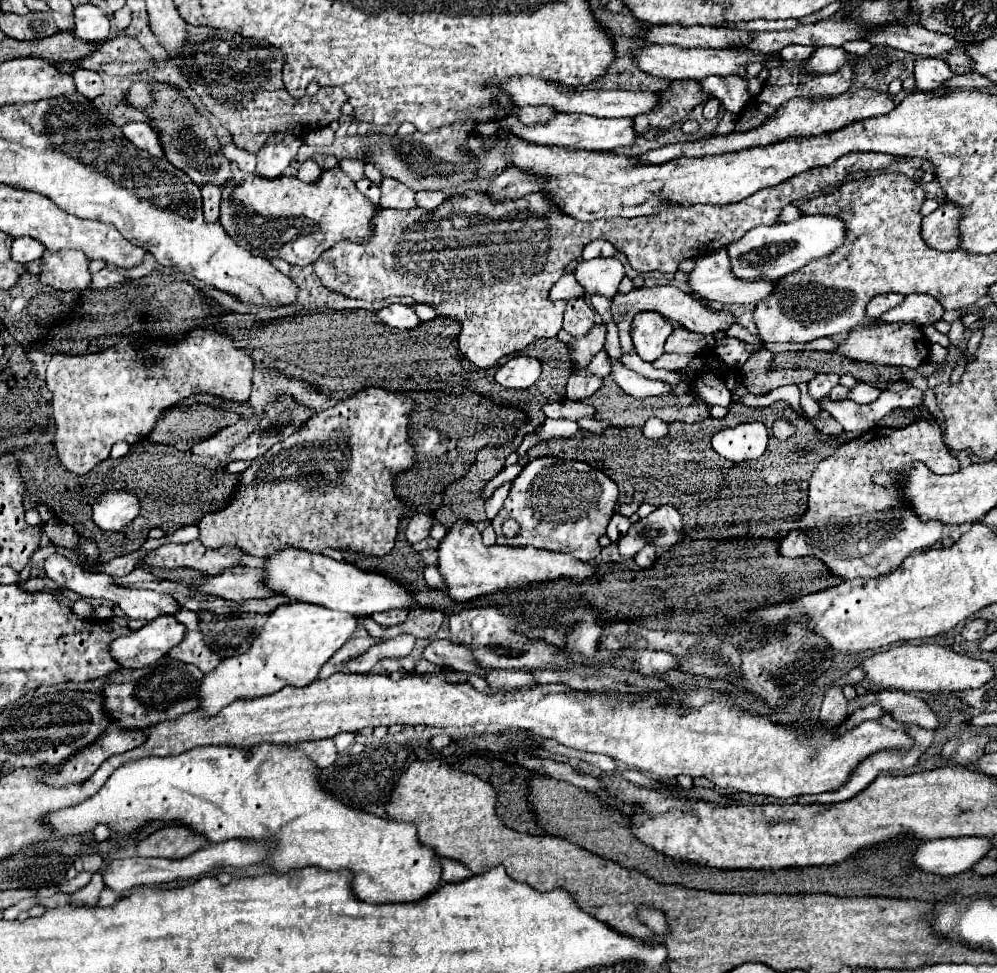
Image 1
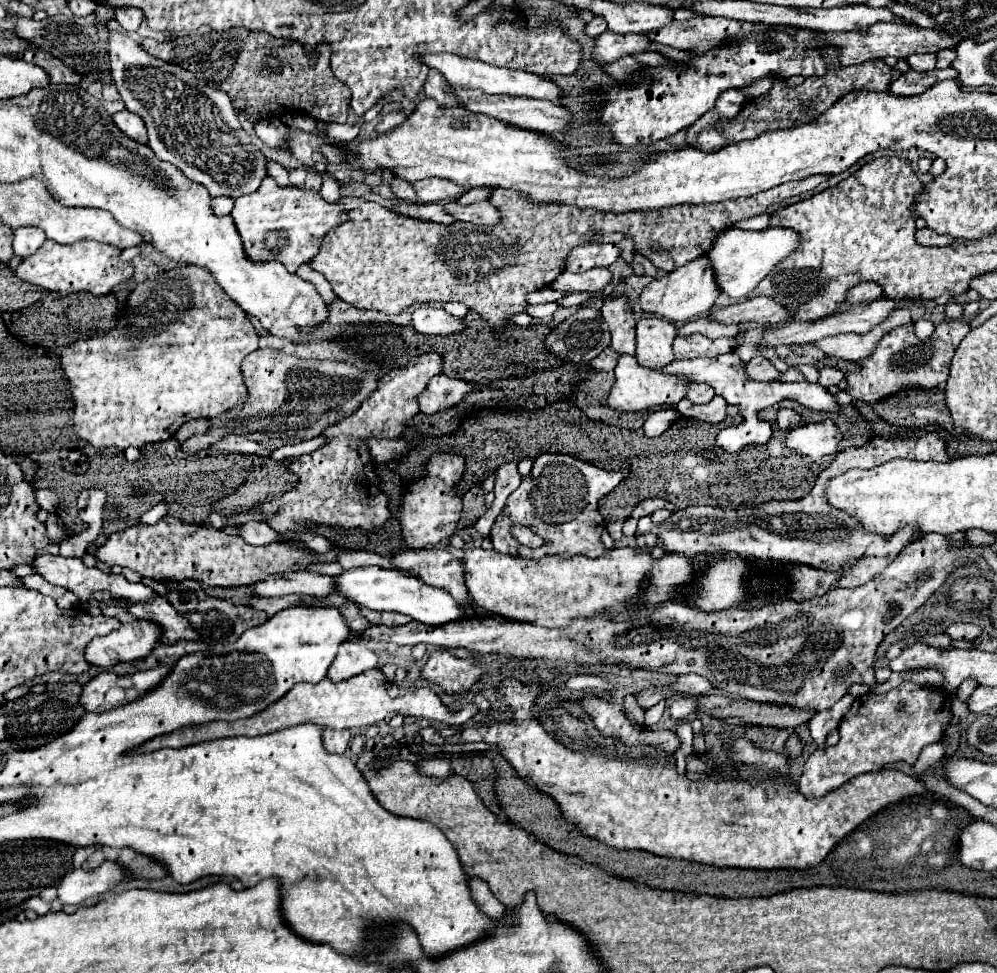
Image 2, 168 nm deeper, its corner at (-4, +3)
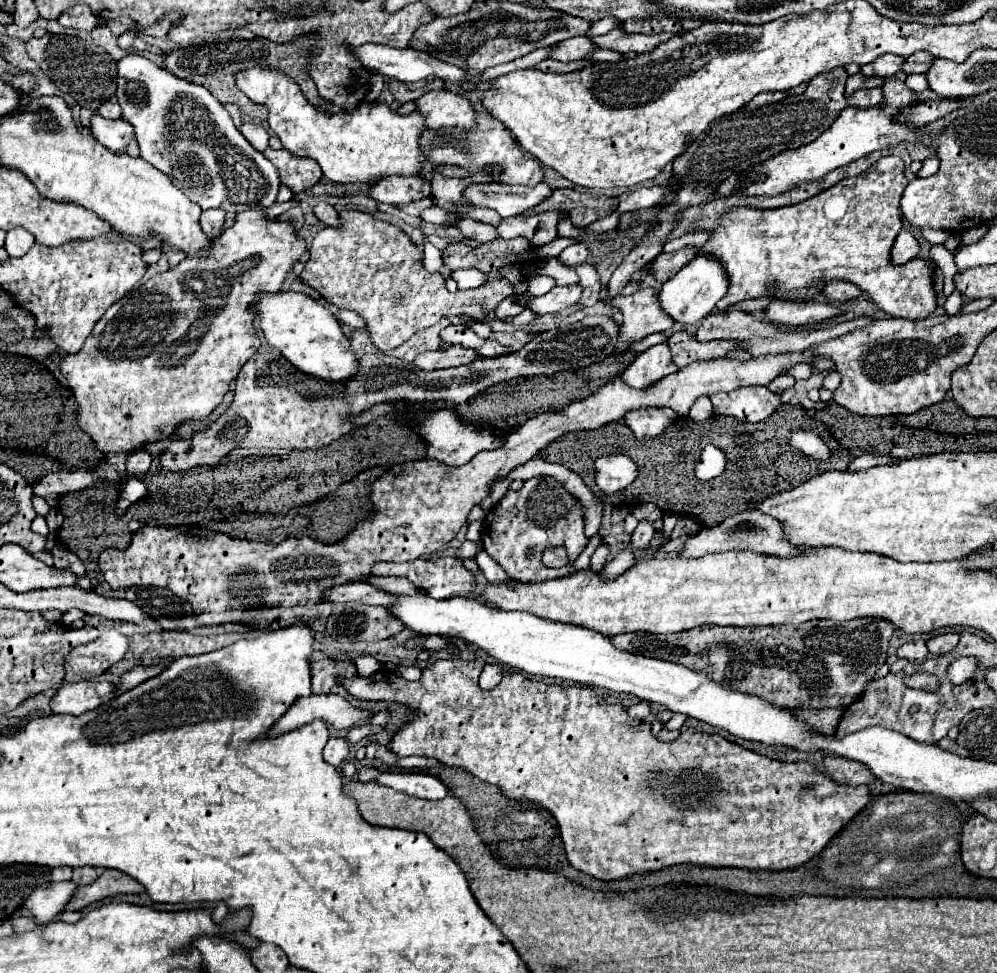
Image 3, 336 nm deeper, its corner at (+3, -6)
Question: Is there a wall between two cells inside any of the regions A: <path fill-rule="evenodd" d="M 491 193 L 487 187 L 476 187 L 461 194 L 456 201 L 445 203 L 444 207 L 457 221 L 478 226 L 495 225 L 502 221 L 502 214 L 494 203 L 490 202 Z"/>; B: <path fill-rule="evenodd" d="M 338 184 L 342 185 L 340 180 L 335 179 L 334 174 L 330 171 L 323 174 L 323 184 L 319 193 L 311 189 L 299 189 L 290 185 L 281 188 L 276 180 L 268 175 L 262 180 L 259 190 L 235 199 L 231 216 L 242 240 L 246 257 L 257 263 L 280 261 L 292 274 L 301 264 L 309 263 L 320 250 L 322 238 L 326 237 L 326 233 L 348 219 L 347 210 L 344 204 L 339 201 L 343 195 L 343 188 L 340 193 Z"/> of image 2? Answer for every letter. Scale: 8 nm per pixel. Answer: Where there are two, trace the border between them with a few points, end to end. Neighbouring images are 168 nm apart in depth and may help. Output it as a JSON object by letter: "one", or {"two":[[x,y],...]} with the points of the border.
{"A":{"two":[[488,199],[467,205],[461,205],[455,201]]},"B":{"two":[[319,192],[327,201],[338,201]]}}

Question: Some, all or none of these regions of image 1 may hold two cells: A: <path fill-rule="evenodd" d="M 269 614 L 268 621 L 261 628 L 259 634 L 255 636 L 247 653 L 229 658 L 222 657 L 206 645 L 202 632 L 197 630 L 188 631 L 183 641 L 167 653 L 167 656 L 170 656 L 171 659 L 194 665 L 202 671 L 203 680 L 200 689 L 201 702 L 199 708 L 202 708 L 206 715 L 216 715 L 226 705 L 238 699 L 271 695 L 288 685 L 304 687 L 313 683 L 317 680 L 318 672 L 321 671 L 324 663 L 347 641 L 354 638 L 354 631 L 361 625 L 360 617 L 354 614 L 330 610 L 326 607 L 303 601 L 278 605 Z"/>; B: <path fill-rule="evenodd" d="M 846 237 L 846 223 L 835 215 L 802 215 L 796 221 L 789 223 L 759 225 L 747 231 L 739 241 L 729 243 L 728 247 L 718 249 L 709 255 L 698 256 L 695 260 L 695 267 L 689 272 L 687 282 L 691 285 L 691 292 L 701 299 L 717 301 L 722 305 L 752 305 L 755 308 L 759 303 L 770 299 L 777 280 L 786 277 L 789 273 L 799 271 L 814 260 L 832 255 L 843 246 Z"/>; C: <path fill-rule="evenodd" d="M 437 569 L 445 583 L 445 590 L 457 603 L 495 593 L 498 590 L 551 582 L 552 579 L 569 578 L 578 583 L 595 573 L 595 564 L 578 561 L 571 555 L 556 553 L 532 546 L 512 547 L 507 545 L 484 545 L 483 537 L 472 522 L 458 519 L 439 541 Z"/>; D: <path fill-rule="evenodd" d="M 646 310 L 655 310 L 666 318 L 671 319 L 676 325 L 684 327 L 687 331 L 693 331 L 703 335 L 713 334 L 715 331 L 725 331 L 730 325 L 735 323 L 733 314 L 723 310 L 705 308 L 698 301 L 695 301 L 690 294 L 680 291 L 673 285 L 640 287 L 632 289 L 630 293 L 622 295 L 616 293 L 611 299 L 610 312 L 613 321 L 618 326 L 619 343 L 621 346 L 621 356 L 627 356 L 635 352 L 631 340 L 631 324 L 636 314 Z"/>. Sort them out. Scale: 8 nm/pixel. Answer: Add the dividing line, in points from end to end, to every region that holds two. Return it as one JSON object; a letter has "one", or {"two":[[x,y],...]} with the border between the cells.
{"A":{"two":[[225,658],[216,668],[203,674]]},"B":{"two":[[726,248],[730,269],[736,277],[747,279],[770,278],[776,280]]},"C":"one","D":"one"}

